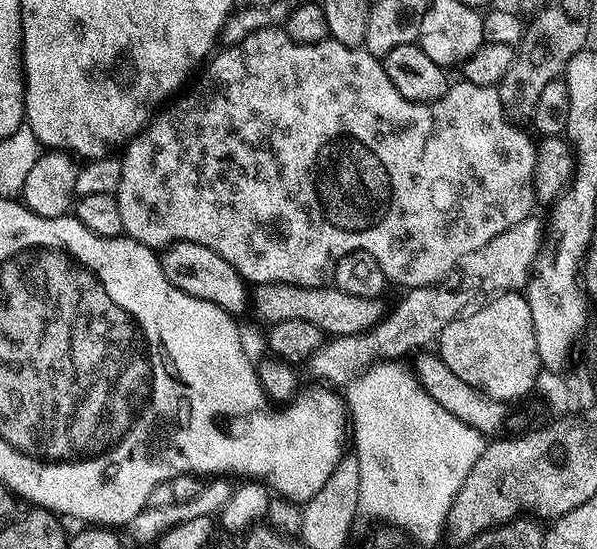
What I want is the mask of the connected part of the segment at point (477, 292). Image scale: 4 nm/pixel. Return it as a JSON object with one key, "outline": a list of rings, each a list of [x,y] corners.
{"outline":[[[536,216],[524,218],[514,228],[498,232],[494,240],[482,244],[482,248],[462,256],[462,260],[442,282],[435,286],[418,286],[407,291],[408,294],[396,306],[396,311],[385,313],[371,330],[354,336],[329,337],[324,346],[310,360],[312,374],[322,378],[323,383],[347,384],[377,358],[380,360],[404,360],[407,354],[423,351],[439,339],[442,328],[460,317],[469,308],[491,300],[497,294],[520,292],[528,285],[528,277],[536,253],[540,250],[542,222]]]}

